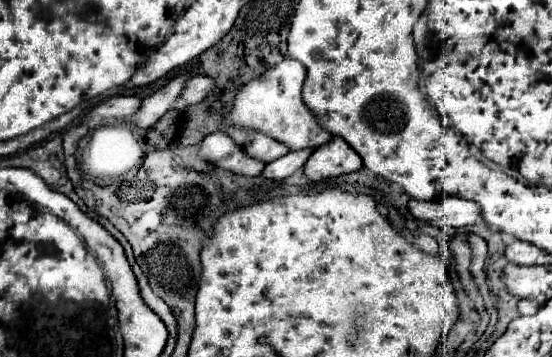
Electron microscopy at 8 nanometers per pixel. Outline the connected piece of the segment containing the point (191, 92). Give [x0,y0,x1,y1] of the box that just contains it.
[180,76,214,104]

